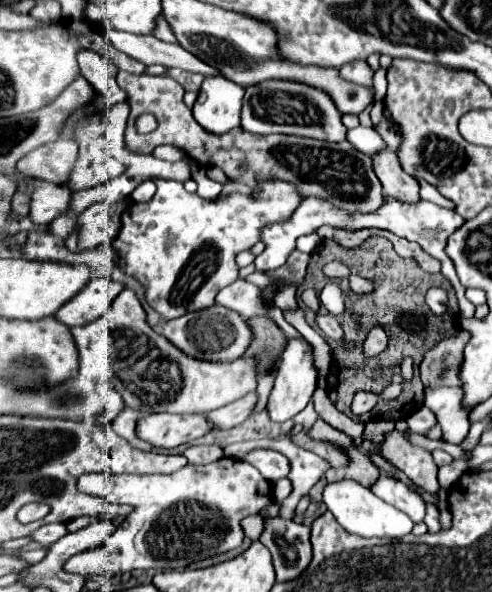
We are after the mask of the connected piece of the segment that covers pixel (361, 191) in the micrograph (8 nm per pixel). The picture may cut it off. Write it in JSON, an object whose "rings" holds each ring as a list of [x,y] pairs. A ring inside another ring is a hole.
{"rings":[[[119,71],[117,83],[129,95],[129,121],[125,129],[127,149],[137,153],[151,153],[159,145],[177,145],[185,155],[193,157],[199,165],[219,167],[231,181],[249,185],[251,191],[257,189],[257,181],[265,177],[281,177],[293,181],[305,197],[325,197],[333,205],[347,211],[375,211],[383,205],[383,191],[399,201],[415,203],[419,201],[419,183],[401,169],[399,157],[387,149],[375,153],[373,157],[357,151],[349,141],[325,143],[317,139],[293,137],[293,135],[253,135],[243,129],[235,129],[229,135],[211,135],[197,125],[193,113],[183,103],[183,87],[171,77],[153,75],[133,75]],[[143,113],[153,113],[157,119],[157,129],[149,135],[139,135],[135,121]]]}

